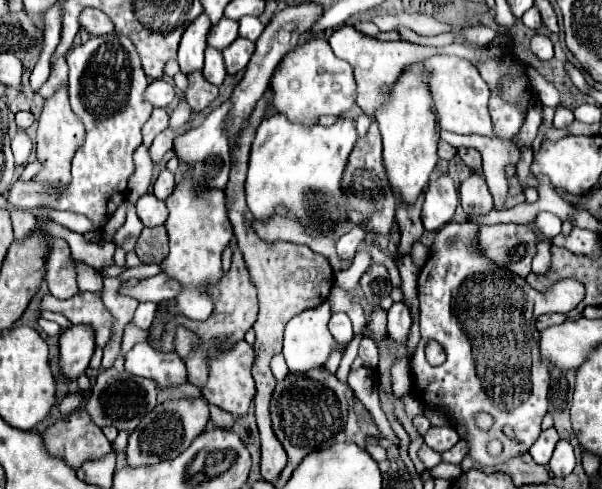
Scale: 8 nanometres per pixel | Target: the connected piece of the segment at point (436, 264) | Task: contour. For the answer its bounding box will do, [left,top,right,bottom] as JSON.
[411,222,585,466]

